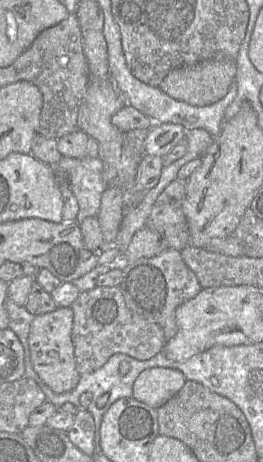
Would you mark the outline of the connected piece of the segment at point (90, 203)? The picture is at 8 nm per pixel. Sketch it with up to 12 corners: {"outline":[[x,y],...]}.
{"outline":[[62,156],[63,173],[76,197],[80,224],[97,217],[102,194],[99,157]]}

